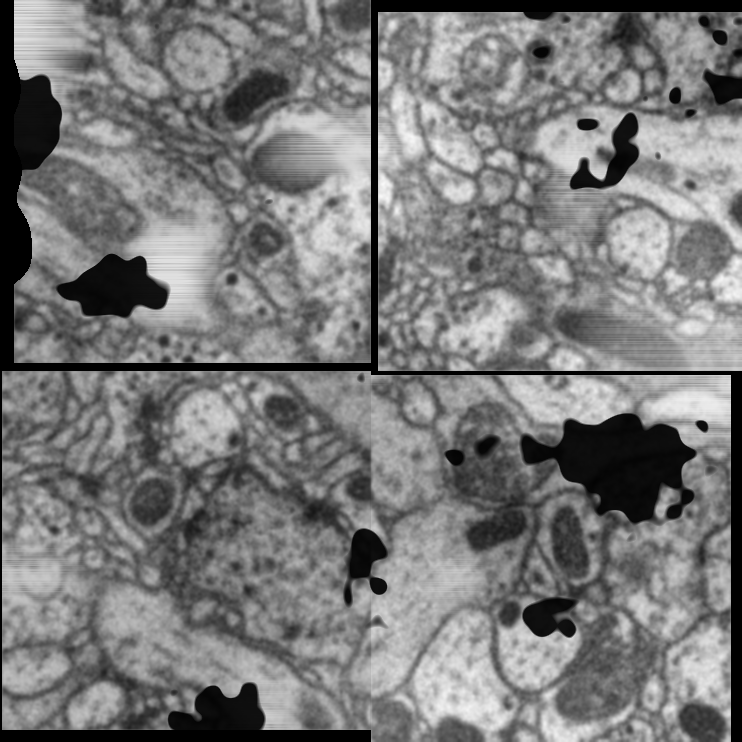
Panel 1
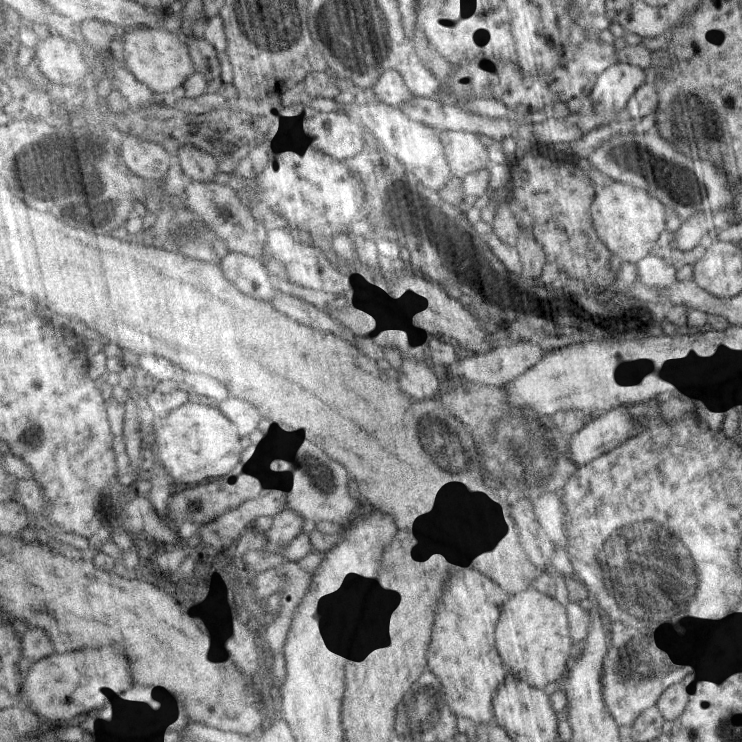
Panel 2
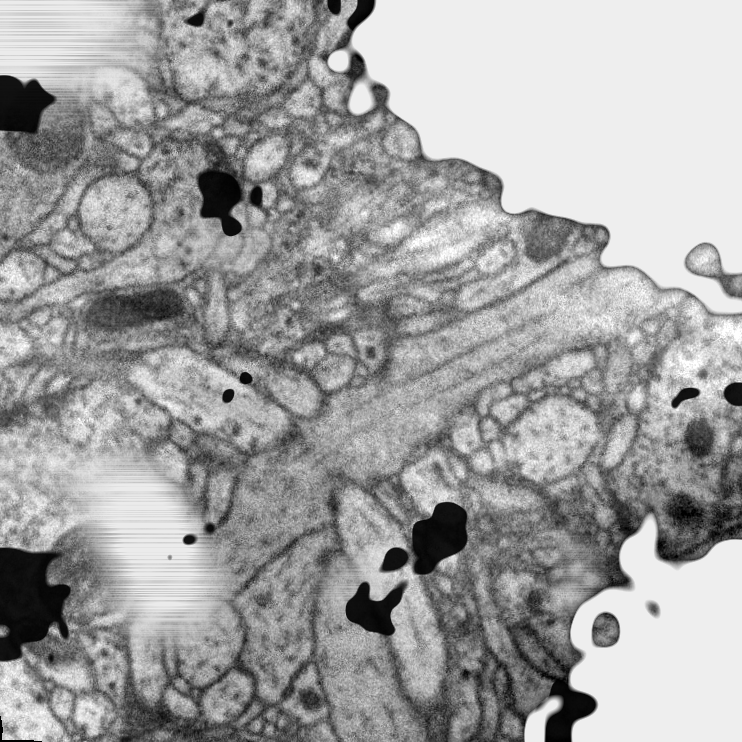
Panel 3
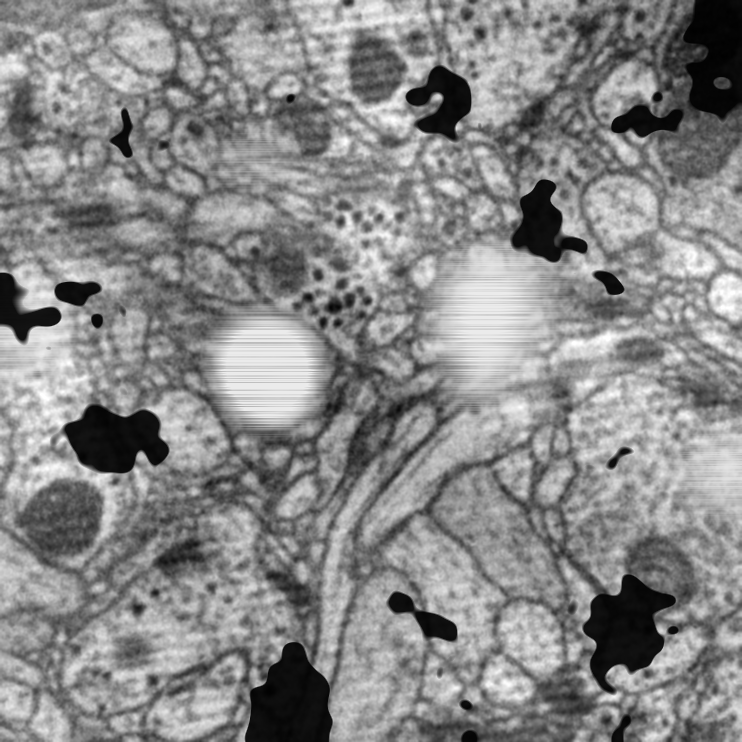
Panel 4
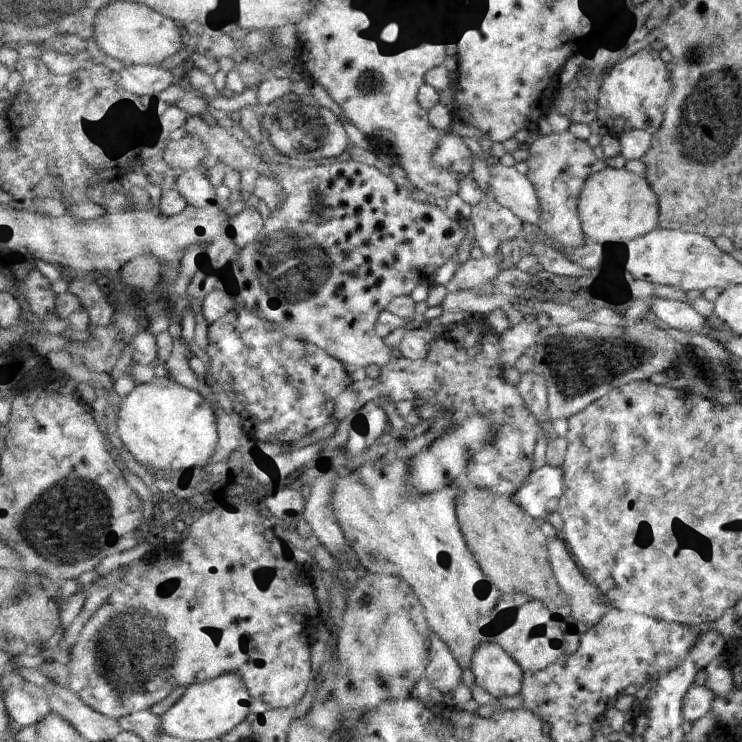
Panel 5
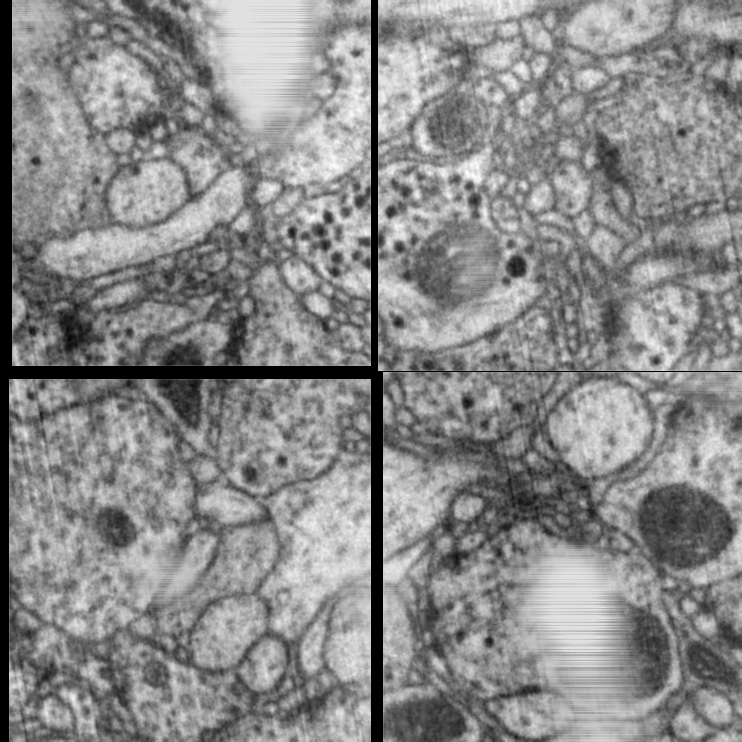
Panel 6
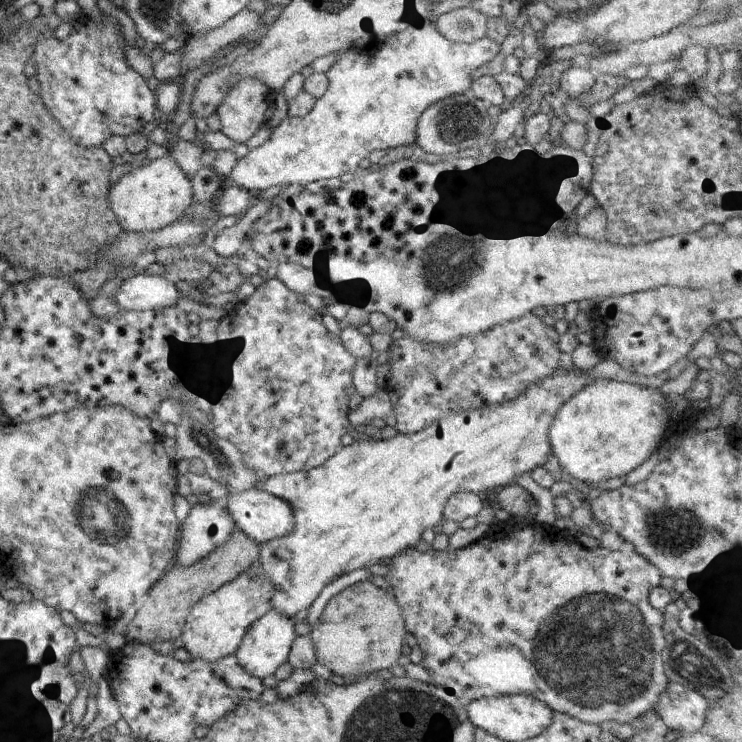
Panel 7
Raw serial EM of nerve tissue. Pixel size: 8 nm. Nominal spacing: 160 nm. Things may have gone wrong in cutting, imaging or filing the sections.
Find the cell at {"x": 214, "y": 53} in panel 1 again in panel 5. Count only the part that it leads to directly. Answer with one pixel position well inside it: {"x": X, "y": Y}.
{"x": 134, "y": 33}

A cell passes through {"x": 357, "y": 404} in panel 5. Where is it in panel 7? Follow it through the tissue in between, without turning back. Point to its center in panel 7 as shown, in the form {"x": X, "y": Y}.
{"x": 280, "y": 383}

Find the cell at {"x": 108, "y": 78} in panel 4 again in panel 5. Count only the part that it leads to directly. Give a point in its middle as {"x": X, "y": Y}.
{"x": 141, "y": 80}

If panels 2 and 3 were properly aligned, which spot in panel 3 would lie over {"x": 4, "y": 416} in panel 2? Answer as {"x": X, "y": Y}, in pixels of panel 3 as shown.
{"x": 737, "y": 416}

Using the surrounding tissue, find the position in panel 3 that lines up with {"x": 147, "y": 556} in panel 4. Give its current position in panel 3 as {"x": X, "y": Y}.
{"x": 594, "y": 556}

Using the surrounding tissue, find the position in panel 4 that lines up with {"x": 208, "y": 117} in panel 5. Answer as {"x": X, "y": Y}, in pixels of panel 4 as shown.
{"x": 208, "y": 117}

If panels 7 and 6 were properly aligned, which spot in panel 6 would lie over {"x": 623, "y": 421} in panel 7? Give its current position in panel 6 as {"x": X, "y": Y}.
{"x": 635, "y": 422}

